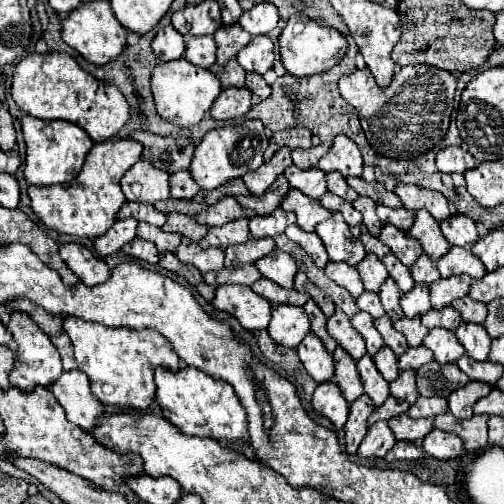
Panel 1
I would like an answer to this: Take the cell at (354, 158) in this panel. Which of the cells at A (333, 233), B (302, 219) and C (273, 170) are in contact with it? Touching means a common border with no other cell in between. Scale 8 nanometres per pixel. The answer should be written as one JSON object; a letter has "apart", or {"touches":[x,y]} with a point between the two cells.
{"A":"apart","B":"apart","C":"apart"}

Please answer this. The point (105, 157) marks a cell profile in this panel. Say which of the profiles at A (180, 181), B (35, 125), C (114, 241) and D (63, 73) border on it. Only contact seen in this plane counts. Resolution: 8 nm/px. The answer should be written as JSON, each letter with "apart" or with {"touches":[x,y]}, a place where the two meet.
{"A":"apart","B":{"touches":[73,179]},"C":{"touches":[106,230]},"D":{"touches":[106,140]}}

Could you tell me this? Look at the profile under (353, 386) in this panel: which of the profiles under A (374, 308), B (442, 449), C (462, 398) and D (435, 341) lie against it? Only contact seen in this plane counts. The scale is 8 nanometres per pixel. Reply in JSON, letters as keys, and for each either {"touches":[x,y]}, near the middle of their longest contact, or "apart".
{"A":"apart","B":"apart","C":"apart","D":"apart"}

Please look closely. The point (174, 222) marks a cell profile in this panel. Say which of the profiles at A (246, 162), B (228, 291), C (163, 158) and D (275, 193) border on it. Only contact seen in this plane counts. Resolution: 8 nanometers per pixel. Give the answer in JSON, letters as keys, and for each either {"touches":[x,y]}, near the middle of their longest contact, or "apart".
{"A":"apart","B":"apart","C":"apart","D":"apart"}

